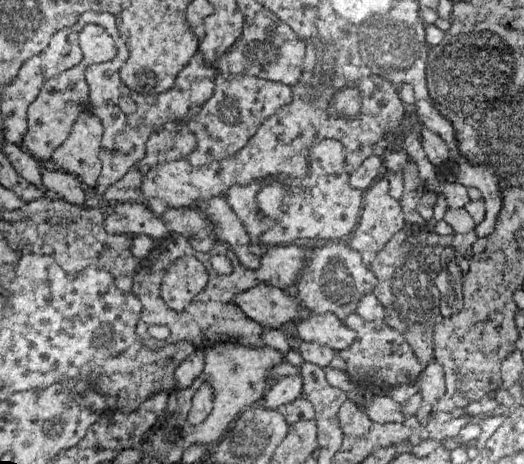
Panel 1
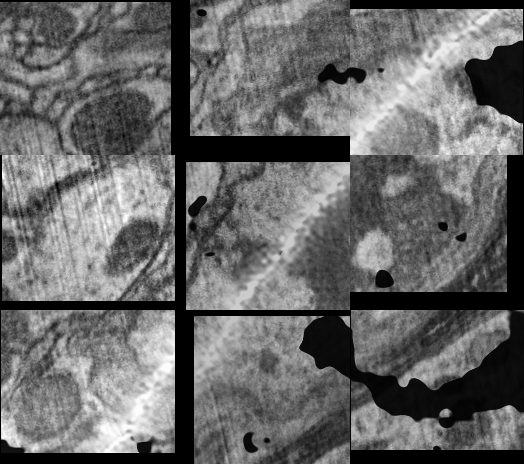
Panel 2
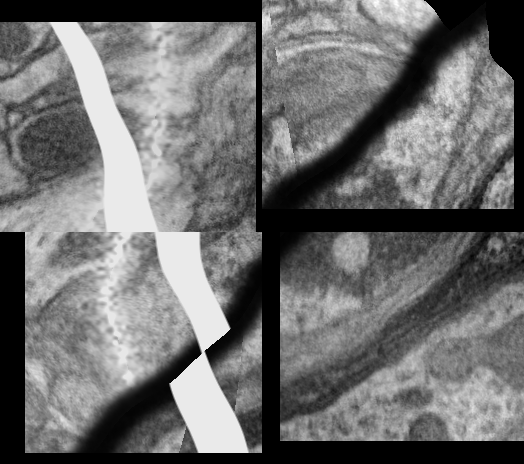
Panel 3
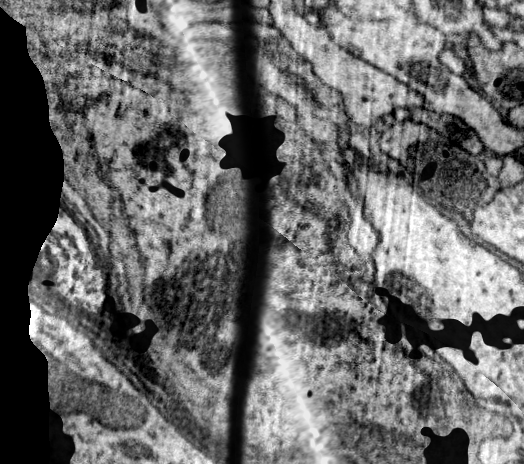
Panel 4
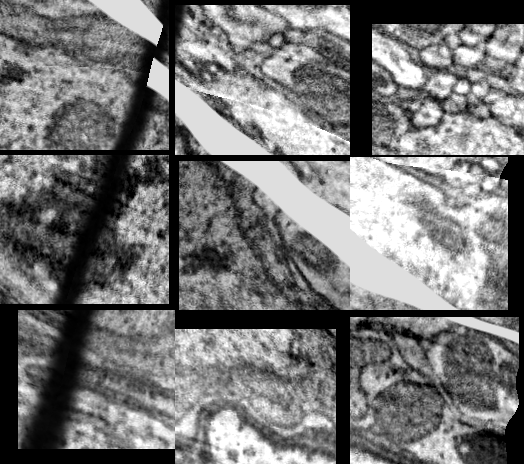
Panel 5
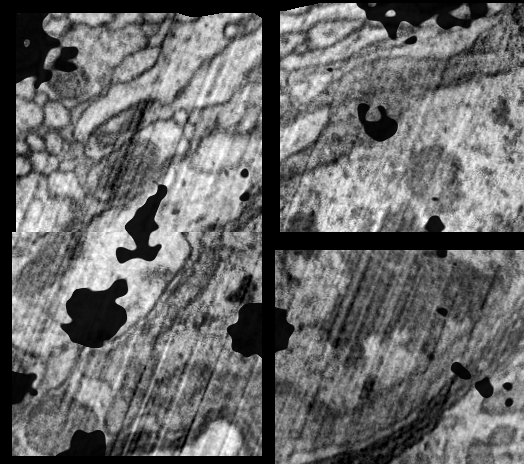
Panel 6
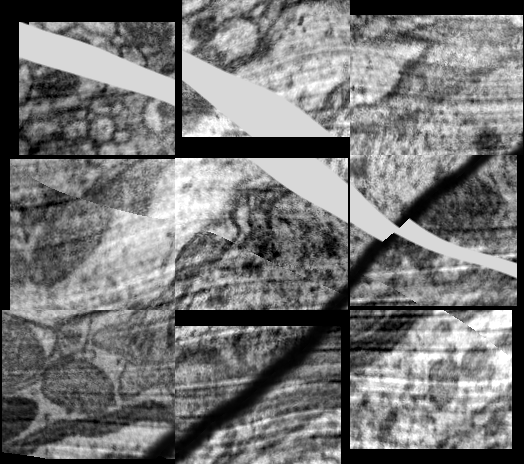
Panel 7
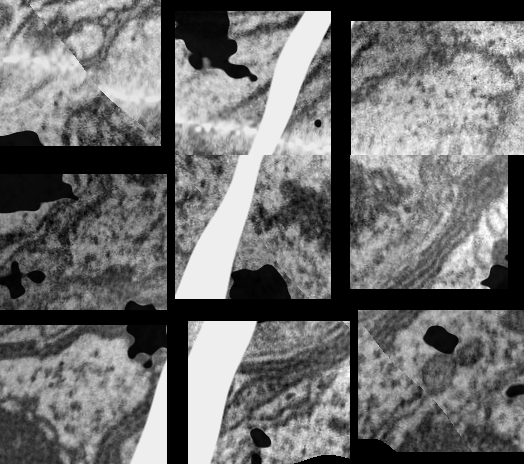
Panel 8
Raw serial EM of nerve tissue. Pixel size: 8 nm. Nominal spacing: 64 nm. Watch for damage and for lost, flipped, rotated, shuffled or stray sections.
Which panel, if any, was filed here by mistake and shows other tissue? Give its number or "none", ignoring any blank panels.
1

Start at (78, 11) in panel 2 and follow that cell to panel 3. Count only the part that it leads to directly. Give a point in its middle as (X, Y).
(15, 32)

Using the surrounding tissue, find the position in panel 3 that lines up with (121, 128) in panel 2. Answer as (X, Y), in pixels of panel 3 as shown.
(73, 148)

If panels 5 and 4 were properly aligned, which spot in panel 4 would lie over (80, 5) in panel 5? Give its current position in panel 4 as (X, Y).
(224, 30)

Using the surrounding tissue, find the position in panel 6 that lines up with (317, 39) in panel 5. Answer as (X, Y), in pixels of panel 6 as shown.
(140, 119)

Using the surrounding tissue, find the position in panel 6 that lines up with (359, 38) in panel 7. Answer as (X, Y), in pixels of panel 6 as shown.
(288, 102)

